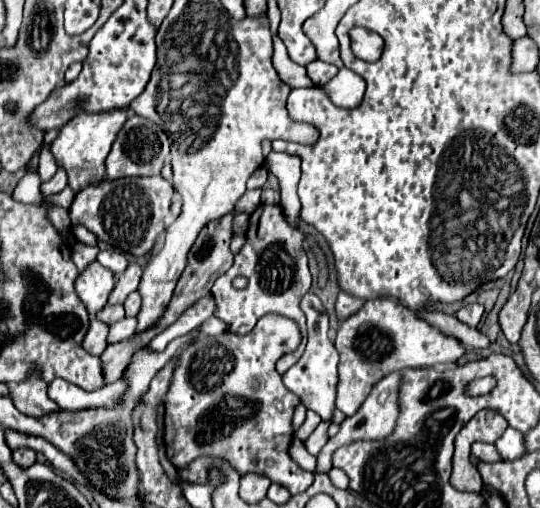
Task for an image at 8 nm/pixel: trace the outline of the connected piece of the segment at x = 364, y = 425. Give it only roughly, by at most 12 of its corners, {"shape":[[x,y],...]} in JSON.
{"shape":[[401,373],[383,377],[361,409],[317,455],[317,473],[331,471],[335,449],[381,441],[399,419]]}

